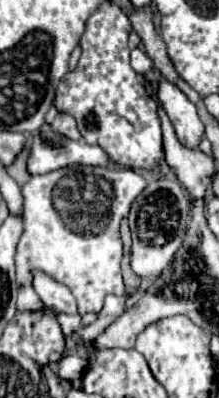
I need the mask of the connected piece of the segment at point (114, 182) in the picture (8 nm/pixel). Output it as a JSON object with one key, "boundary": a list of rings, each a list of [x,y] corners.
{"boundary":[[[66,166],[42,176],[32,176],[22,188],[24,196],[24,234],[16,252],[16,282],[30,284],[30,268],[40,268],[54,280],[60,280],[70,288],[78,302],[80,314],[100,312],[106,294],[126,294],[120,260],[122,240],[120,222],[128,216],[130,204],[146,188],[146,180],[128,168],[98,168],[98,166]]]}

